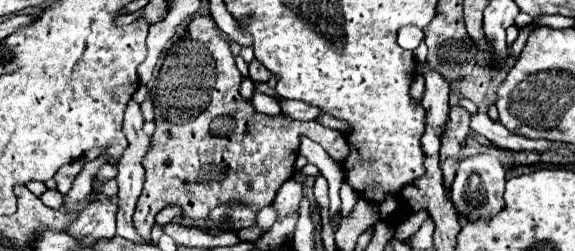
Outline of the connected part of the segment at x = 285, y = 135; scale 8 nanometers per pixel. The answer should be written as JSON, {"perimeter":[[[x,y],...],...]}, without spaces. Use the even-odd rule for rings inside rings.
{"perimeter":[[[193,17],[187,25],[185,35],[169,47],[159,77],[153,81],[151,87],[157,129],[151,137],[151,149],[143,161],[145,185],[137,201],[137,211],[133,215],[135,229],[139,229],[139,233],[147,235],[155,223],[155,215],[171,203],[179,203],[183,207],[183,215],[191,219],[203,219],[215,205],[229,201],[243,201],[255,211],[261,211],[275,199],[279,187],[295,173],[295,159],[301,135],[307,135],[309,139],[323,145],[323,149],[337,163],[343,163],[349,157],[347,141],[339,131],[323,127],[317,121],[297,121],[283,113],[275,117],[259,113],[251,105],[251,101],[241,97],[241,79],[243,77],[235,65],[229,43],[219,31],[213,17]]]}

